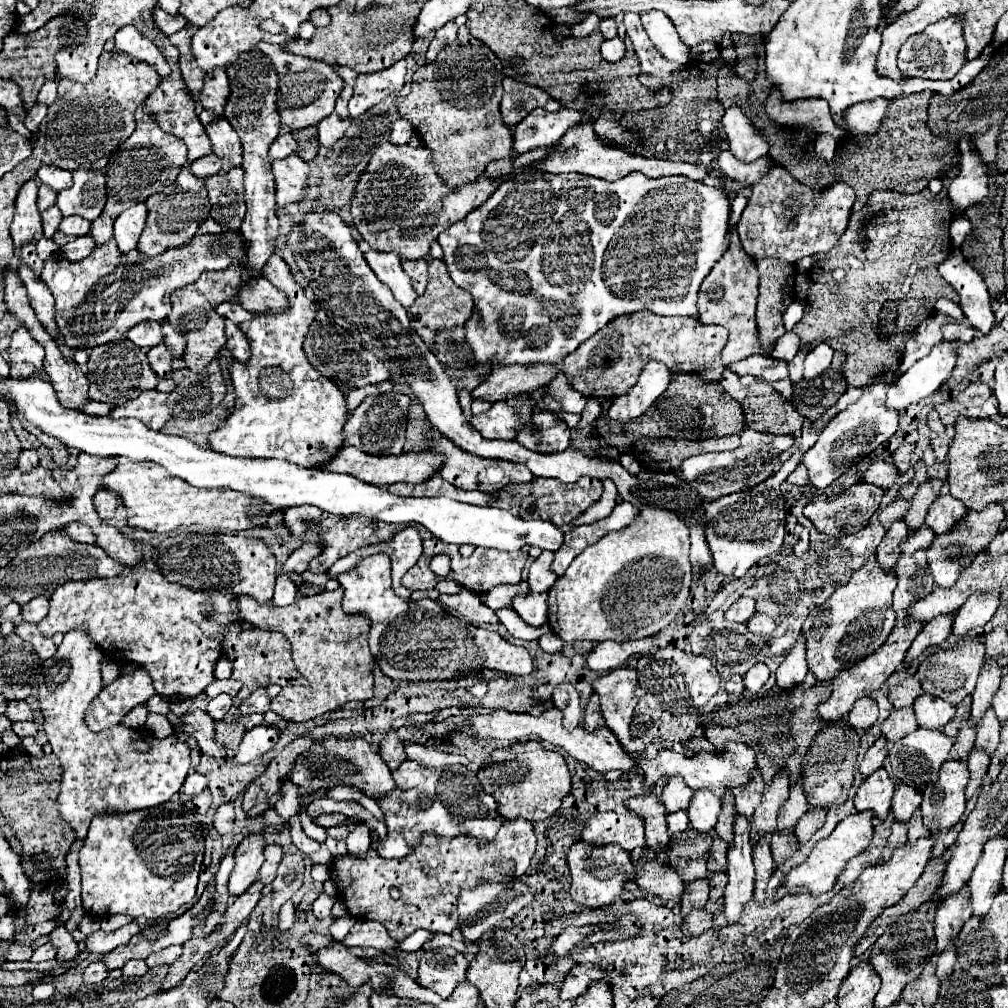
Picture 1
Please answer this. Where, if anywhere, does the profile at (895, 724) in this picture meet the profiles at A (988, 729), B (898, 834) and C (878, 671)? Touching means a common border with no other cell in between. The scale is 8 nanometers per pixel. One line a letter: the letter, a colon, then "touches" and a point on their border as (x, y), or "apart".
A: apart
B: apart
C: apart

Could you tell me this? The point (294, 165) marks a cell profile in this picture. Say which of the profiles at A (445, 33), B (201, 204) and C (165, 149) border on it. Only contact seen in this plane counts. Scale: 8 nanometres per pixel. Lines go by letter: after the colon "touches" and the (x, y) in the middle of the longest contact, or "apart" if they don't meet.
A: apart
B: apart
C: apart

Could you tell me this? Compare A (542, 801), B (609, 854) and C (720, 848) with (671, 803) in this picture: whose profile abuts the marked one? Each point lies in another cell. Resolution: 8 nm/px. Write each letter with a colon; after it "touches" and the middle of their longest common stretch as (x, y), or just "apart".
A: apart
B: apart
C: apart

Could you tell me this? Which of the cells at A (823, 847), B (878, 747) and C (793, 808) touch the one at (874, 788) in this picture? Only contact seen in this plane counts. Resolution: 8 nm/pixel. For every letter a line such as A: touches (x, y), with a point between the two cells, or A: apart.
A: touches (868, 809)
B: touches (873, 772)
C: apart

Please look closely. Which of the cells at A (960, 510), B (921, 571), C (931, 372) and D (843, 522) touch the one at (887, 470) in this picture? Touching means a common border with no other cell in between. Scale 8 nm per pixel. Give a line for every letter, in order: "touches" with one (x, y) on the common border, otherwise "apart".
A: apart
B: apart
C: apart
D: touches (874, 484)

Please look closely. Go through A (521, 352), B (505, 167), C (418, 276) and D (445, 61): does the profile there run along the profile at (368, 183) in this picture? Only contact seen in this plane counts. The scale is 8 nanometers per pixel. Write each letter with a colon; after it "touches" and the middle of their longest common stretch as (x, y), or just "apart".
A: touches (471, 210)
B: touches (493, 179)
C: touches (415, 259)
D: touches (441, 178)

